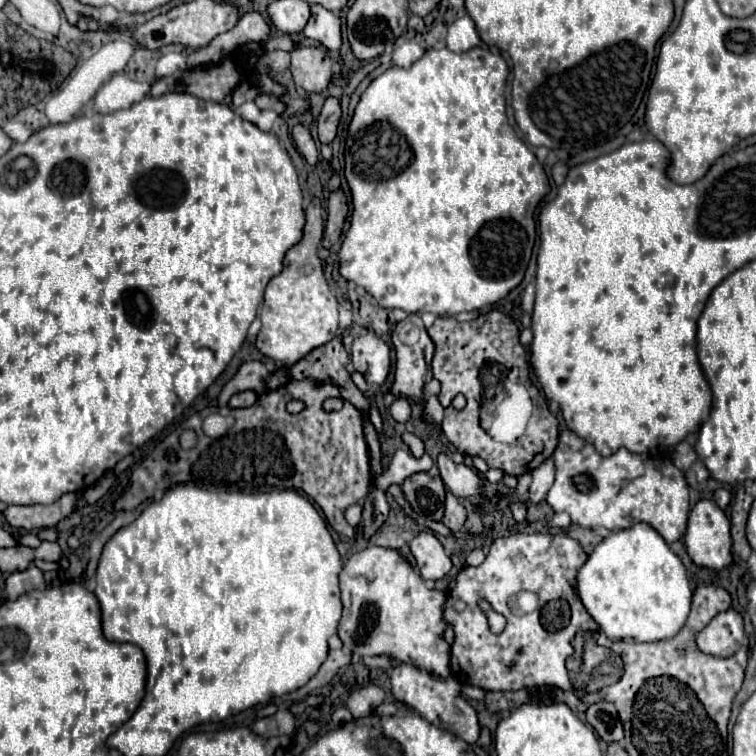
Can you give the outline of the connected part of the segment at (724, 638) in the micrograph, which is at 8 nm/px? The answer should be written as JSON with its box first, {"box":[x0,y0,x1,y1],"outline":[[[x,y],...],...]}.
{"box":[697,611,745,657],"outline":[[[723,611],[699,633],[697,647],[713,657],[731,657],[745,645],[743,617],[737,611]]]}

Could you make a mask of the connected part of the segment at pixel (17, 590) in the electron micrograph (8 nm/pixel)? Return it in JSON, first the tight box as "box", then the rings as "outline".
{"box":[5,565,45,601],"outline":[[[29,565],[25,571],[17,571],[11,573],[5,579],[5,593],[9,601],[15,601],[19,595],[29,593],[33,589],[43,589],[45,581],[43,581],[43,571],[37,569],[35,565]]]}

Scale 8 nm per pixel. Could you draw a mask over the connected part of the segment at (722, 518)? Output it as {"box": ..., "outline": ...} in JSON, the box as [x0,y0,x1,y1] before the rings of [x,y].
{"box":[685,501,733,571],"outline":[[[699,501],[689,515],[687,531],[685,531],[685,547],[691,561],[699,567],[707,567],[713,571],[723,571],[733,563],[731,553],[731,523],[727,515],[713,501]]]}

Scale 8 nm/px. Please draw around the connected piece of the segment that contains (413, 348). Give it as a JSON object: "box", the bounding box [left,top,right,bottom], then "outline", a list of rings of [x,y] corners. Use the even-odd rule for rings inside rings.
{"box":[391,313,433,399],"outline":[[[411,313],[407,315],[405,321],[397,323],[393,329],[391,341],[395,347],[395,355],[397,355],[397,371],[395,371],[395,383],[391,391],[399,395],[409,395],[413,399],[423,399],[423,385],[433,377],[431,367],[427,363],[427,357],[433,357],[433,343],[427,335],[427,329],[421,323],[421,317]],[[407,323],[419,325],[421,337],[415,345],[405,345],[399,339],[399,331]]]}

